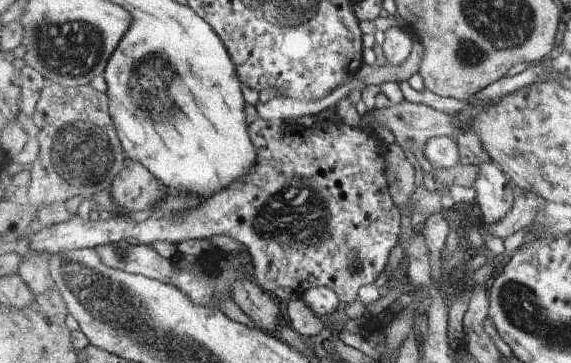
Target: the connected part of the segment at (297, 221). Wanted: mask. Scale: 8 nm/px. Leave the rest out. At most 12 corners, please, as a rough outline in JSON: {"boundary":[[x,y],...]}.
{"boundary":[[258,118],[198,207],[44,228],[51,255],[226,235],[253,278],[352,305],[400,237],[388,145]]}

